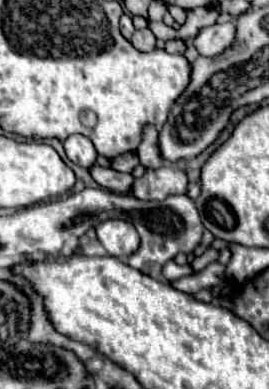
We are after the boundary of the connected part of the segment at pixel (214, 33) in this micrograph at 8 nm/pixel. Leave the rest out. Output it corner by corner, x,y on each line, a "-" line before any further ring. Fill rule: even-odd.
215,23
211,27
199,29
199,33
193,39
193,45
197,47
199,55
213,57
217,53
223,53
229,45
233,45
233,37
235,37
233,23

